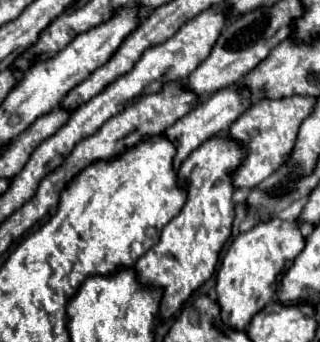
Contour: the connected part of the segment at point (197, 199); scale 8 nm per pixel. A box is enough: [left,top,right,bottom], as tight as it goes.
[135,133,247,317]

